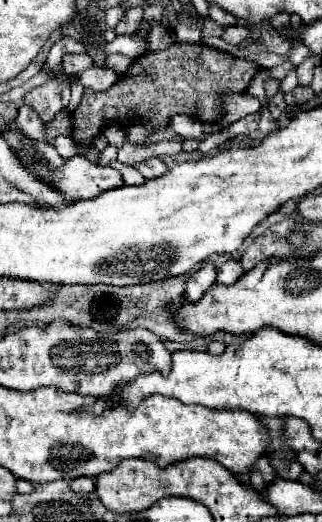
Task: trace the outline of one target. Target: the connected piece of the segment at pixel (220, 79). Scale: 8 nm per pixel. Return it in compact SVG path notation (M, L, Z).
M177 42L165 50L145 52L130 66L129 72L105 92L85 88L81 104L71 112L71 138L77 144L89 146L95 136L101 136L109 120L129 124L133 118L133 124L141 124L149 134L169 128L169 120L177 114L213 124L223 114L221 96L243 94L251 78L261 70L261 66L251 60L235 58L207 44L189 42Z

